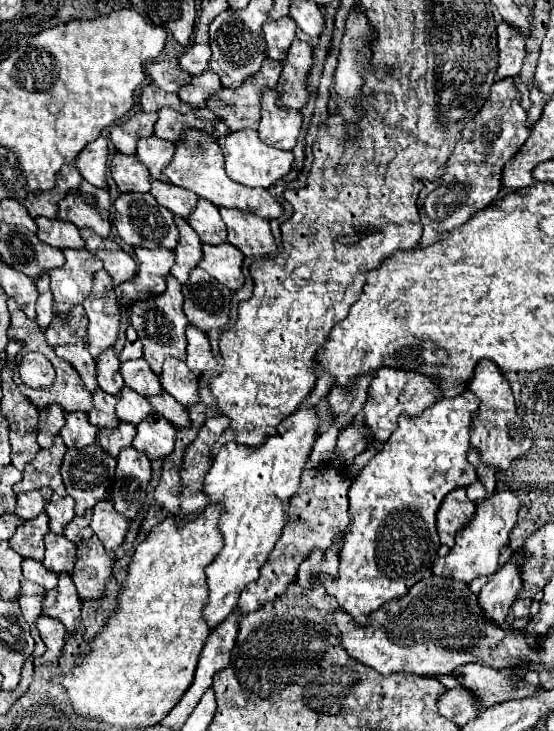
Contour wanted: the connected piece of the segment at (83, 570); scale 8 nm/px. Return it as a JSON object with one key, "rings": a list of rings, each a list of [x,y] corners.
{"rings":[[[92,535],[88,543],[82,543],[82,547],[78,547],[78,557],[72,573],[72,581],[80,599],[102,599],[106,595],[106,585],[112,579],[112,569],[114,559],[102,547],[96,535]]]}

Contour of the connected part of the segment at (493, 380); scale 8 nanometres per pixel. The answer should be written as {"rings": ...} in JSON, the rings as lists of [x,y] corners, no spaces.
{"rings":[[[480,359],[474,369],[474,377],[466,383],[466,387],[470,393],[474,393],[480,399],[480,407],[474,415],[472,431],[470,431],[472,447],[476,447],[482,453],[482,461],[486,465],[508,469],[512,459],[524,455],[532,447],[532,437],[534,437],[530,427],[526,427],[516,413],[516,403],[510,383],[506,381],[506,377],[502,375],[502,371],[494,361]]]}

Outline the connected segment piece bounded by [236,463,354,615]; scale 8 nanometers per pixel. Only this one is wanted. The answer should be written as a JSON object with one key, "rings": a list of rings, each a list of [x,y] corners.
{"rings":[[[324,463],[320,467],[302,471],[302,485],[300,485],[300,491],[292,497],[290,517],[282,529],[282,537],[278,539],[268,561],[260,569],[260,577],[248,583],[248,587],[244,587],[244,591],[240,593],[240,599],[236,605],[236,611],[240,615],[254,613],[262,609],[268,601],[276,601],[280,595],[284,595],[288,585],[296,581],[300,563],[308,559],[308,555],[314,549],[330,551],[344,539],[350,523],[348,491],[352,487],[352,481],[354,481],[354,475],[346,469],[336,469],[334,463]]]}

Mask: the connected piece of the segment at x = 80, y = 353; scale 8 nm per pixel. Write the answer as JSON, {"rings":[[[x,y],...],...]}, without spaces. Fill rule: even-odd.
{"rings":[[[72,307],[72,311],[68,317],[56,317],[53,314],[52,321],[45,331],[46,341],[48,345],[54,349],[54,353],[62,359],[66,359],[68,363],[72,363],[72,367],[78,371],[78,375],[82,377],[86,389],[88,389],[88,377],[96,377],[96,361],[88,351],[88,337],[86,337],[86,325],[88,325],[88,317],[84,307]]]}

